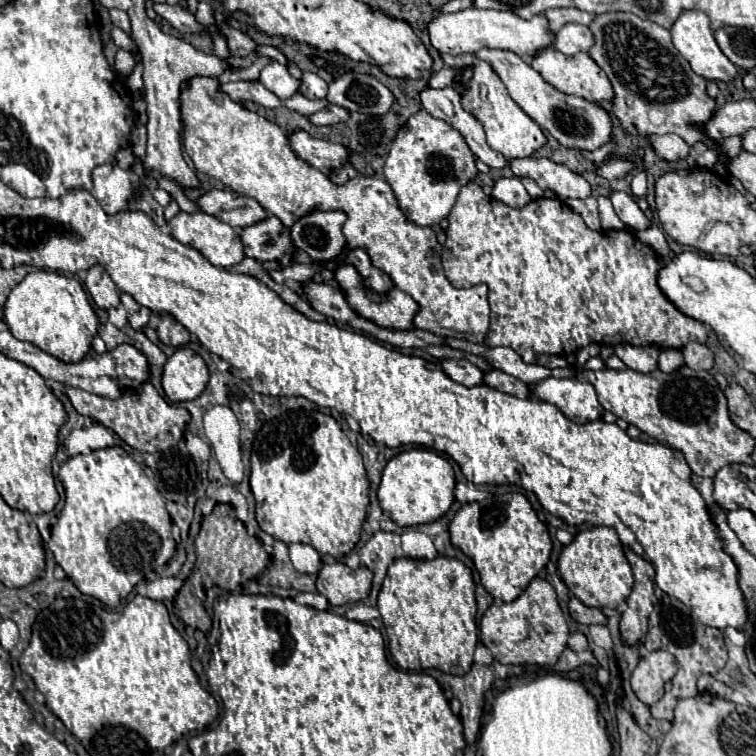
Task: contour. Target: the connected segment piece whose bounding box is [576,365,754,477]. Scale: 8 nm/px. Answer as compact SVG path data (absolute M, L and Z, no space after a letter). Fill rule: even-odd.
M682 365L672 373L660 369L650 373L638 373L632 369L578 369L576 379L588 381L596 387L598 401L606 411L612 411L616 417L648 433L658 443L678 449L690 469L700 477L714 477L720 467L730 463L748 463L754 441L748 433L732 425L724 391L708 371L696 371L688 365Z

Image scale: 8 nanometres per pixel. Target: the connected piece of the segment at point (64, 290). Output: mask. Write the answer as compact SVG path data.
M54 271L28 273L10 291L4 305L4 321L16 339L28 341L64 363L82 361L88 355L92 337L98 333L98 317L82 285Z

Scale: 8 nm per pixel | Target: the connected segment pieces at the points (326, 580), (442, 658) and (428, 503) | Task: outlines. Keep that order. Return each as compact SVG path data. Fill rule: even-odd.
M342 561L324 565L316 581L318 593L328 599L330 605L358 603L368 597L372 587L372 571L358 567L352 571Z
M436 557L432 561L400 559L388 567L388 575L378 595L378 611L382 615L388 649L394 663L404 671L440 669L450 675L466 675L474 663L474 649L478 643L476 627L476 599L472 571L458 559Z
M410 449L394 459L382 471L382 483L378 487L378 499L382 511L400 527L422 525L440 519L454 503L454 471L448 459L430 449Z

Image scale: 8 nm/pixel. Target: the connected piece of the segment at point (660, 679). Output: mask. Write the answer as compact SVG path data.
M652 651L644 655L636 665L630 677L632 691L646 705L654 705L664 695L664 683L674 677L676 669L678 665L672 653Z

